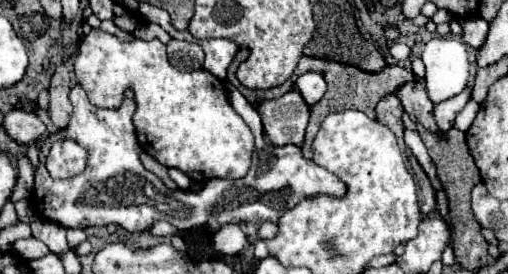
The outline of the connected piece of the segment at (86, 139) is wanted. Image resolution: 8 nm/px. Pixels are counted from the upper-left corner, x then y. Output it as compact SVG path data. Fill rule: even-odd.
M225 82L225 88L229 104L245 120L245 124L255 136L253 164L249 172L239 180L207 180L199 192L191 192L167 188L153 172L149 172L141 164L135 128L131 122L131 116L135 112L135 100L131 90L127 90L125 102L119 110L107 110L93 106L85 90L79 84L75 84L71 88L73 116L69 126L65 130L59 130L55 136L49 136L39 152L41 166L35 174L35 190L31 196L37 212L43 218L57 222L65 228L117 224L127 232L145 232L157 220L167 220L179 230L207 228L211 232L219 230L227 222L233 222L247 226L247 236L257 238L257 228L261 222L277 222L287 208L293 208L301 200L315 194L345 194L345 184L329 170L317 166L313 160L303 158L299 146L269 146L261 130L259 112L233 84ZM59 140L75 140L89 152L87 168L71 180L55 180L45 168L47 152L51 144Z

